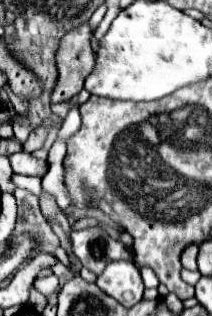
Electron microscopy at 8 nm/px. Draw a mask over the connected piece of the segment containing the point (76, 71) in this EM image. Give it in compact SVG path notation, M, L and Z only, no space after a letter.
M85 24L61 38L61 46L57 52L59 80L51 94L51 102L71 100L83 90L83 82L95 66L95 54L89 46L89 36L91 30L89 24Z

